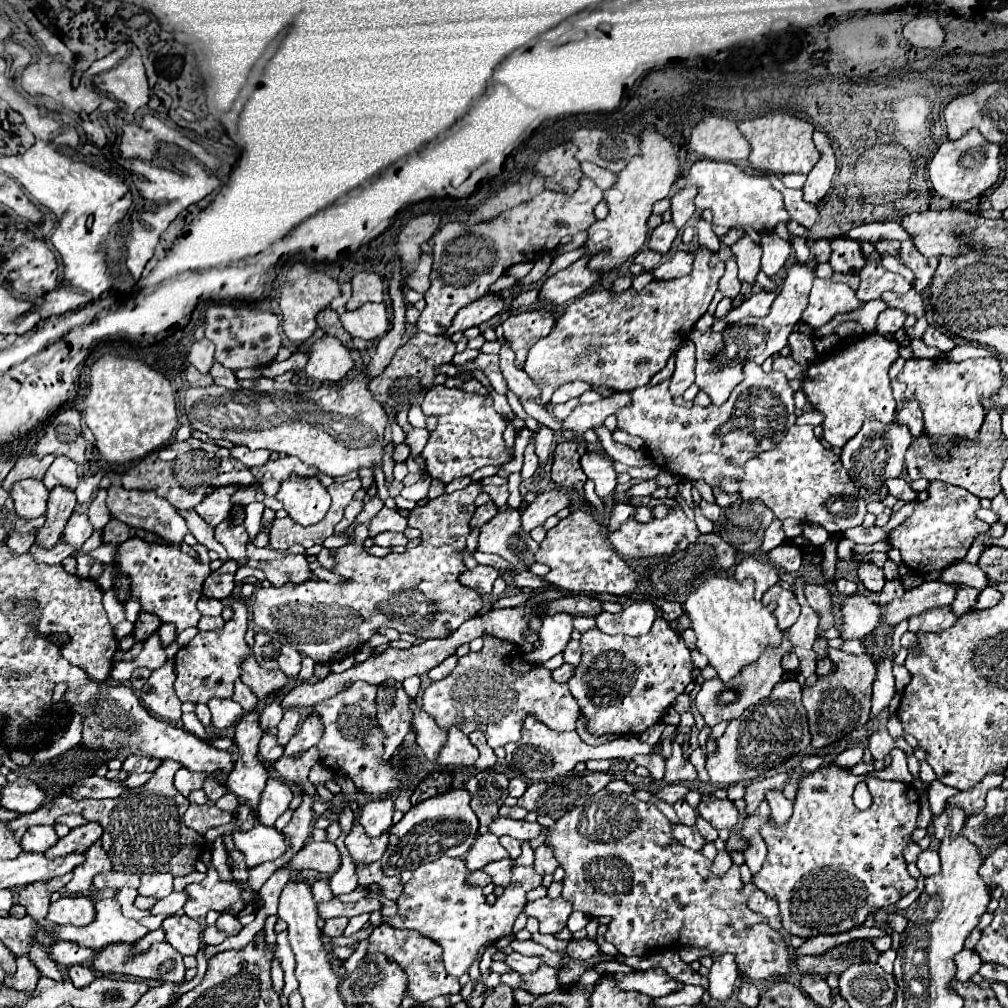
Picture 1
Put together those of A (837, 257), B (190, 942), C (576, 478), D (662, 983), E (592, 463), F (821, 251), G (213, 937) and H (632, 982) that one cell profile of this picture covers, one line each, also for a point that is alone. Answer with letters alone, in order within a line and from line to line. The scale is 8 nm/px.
A
B
C
D H
E
F
G

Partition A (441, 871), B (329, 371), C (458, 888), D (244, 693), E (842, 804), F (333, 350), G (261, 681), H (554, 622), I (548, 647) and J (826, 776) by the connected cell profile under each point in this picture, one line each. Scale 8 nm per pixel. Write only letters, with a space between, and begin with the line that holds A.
A C
B F
D
E J
G
H I

